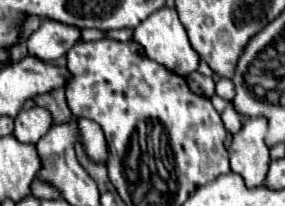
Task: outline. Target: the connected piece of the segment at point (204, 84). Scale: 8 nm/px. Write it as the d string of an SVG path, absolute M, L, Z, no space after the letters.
M199 72L189 74L189 76L187 76L187 84L191 86L191 90L193 90L195 94L201 94L201 96L207 96L207 98L211 98L211 96L215 94L215 82L213 82L213 78L203 76L203 74L199 74Z

